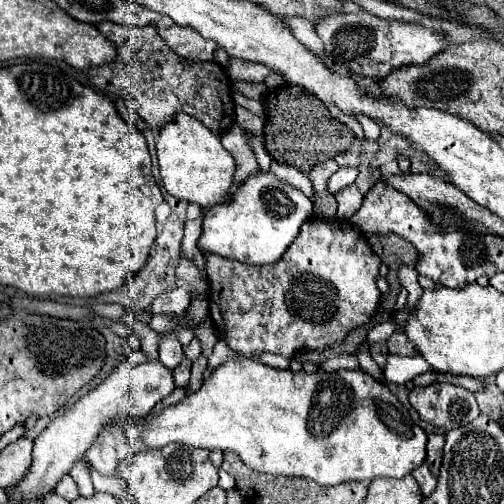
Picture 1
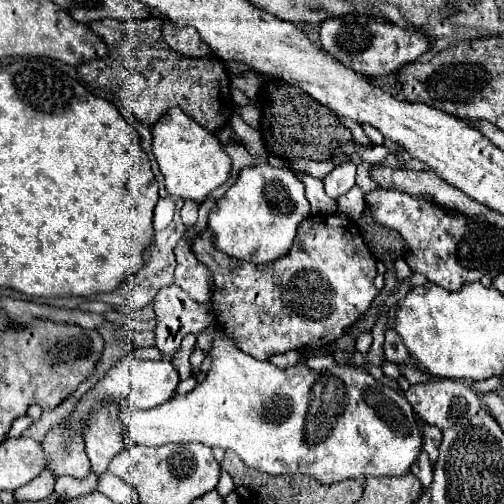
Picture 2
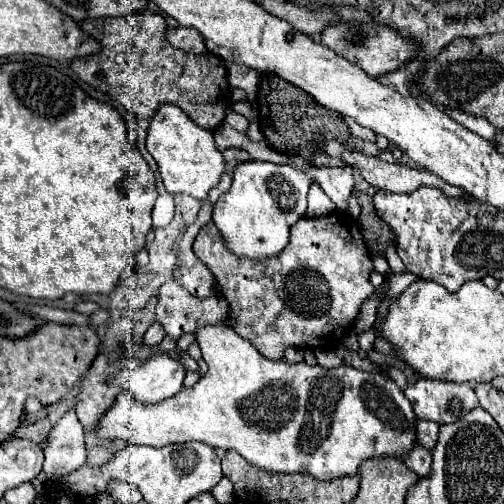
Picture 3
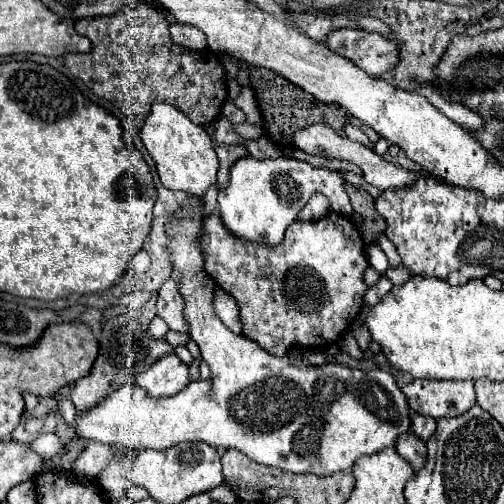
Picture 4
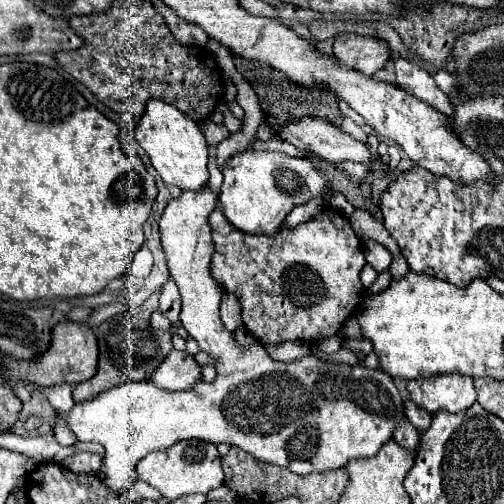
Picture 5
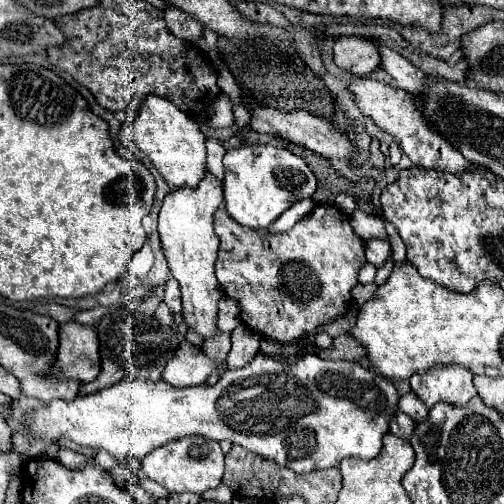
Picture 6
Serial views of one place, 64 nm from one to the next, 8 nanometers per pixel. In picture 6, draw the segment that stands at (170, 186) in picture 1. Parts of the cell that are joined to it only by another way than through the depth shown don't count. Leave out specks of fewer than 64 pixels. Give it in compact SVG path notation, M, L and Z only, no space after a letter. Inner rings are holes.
M148 96L148 100L144 100L138 116L124 128L122 136L130 138L134 146L152 160L168 186L196 188L206 174L206 138L198 124L174 104L158 96Z

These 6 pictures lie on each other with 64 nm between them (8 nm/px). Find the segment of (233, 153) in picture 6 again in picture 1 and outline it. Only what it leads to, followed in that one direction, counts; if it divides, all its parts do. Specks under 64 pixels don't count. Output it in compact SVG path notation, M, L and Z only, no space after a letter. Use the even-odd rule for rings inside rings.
M340 168L328 181L328 189L335 195L342 190L342 188L354 184L356 176L358 176L358 170L356 170L356 168ZM258 172L236 190L232 204L218 204L218 208L206 210L198 248L202 254L216 254L246 264L272 264L282 258L298 236L300 224L310 218L310 212L312 204L300 190L276 180L270 172Z

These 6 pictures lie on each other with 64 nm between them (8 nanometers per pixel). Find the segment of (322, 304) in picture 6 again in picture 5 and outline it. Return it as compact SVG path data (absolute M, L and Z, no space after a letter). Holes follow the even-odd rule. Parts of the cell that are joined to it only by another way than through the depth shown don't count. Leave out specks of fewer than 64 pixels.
M220 208L208 218L212 228L214 254L210 262L210 272L214 280L230 294L240 300L242 306L242 322L246 330L264 346L292 342L318 344L322 338L330 338L338 334L344 322L354 314L362 300L362 282L360 272L366 264L362 252L362 240L352 230L348 216L328 208L320 216L298 224L296 228L282 228L280 236L244 236L244 232L236 232L226 220Z

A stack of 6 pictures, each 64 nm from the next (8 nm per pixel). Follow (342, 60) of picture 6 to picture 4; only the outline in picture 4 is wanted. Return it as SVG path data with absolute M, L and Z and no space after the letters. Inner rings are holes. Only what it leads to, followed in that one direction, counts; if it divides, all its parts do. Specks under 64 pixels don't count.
M340 28L328 34L326 44L332 52L352 60L370 76L382 76L400 62L400 44L378 32Z

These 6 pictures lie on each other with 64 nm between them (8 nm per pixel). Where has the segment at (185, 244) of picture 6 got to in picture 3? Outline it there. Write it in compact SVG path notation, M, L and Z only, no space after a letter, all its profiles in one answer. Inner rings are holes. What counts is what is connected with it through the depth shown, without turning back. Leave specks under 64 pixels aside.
M226 324L204 326L194 336L202 348L202 358L208 364L206 376L202 376L194 388L180 390L176 396L162 400L160 404L146 406L136 402L132 392L122 392L118 402L100 420L100 436L122 438L128 444L148 444L154 448L196 440L212 448L236 450L248 460L248 464L268 472L302 472L318 480L356 476L366 460L396 458L404 462L408 452L418 444L412 404L396 382L386 376L356 370L352 366L326 370L320 366L308 366L306 362L272 362L260 356L252 344L240 338Z

